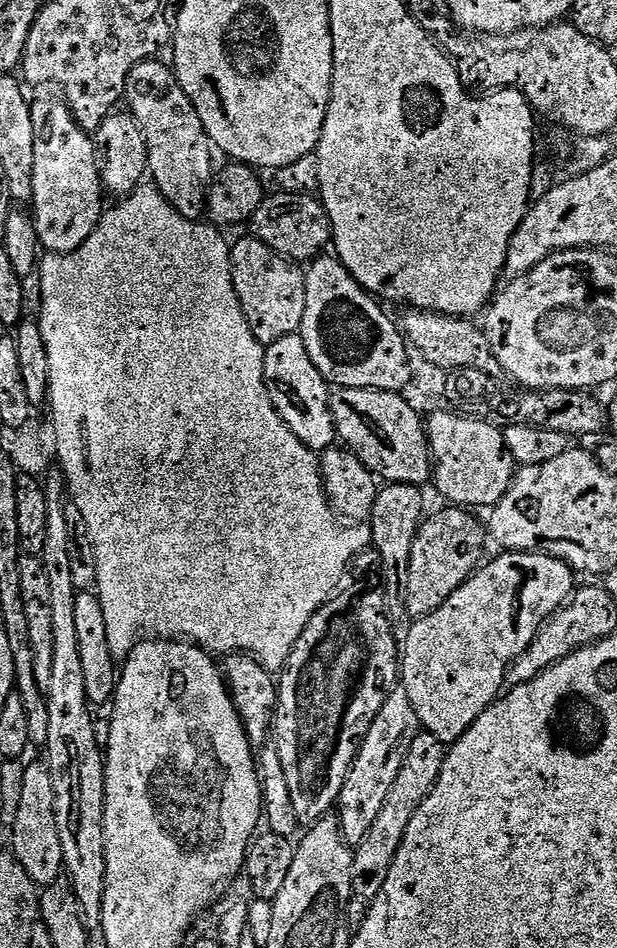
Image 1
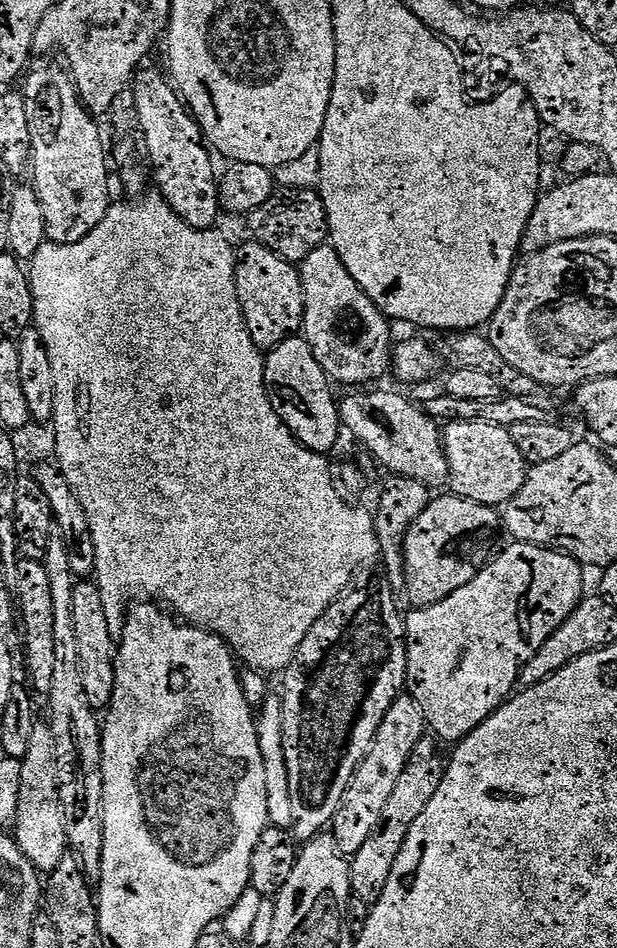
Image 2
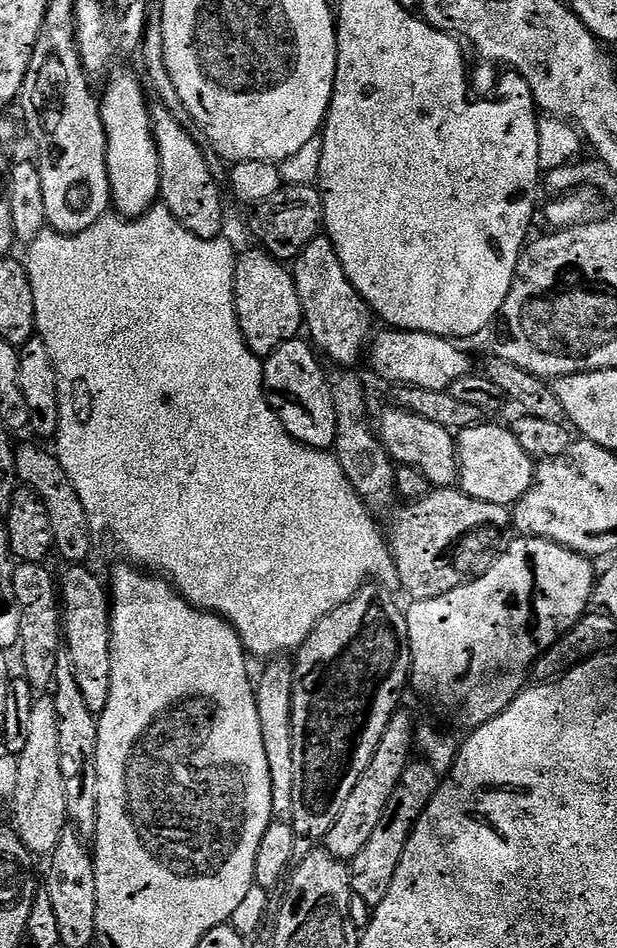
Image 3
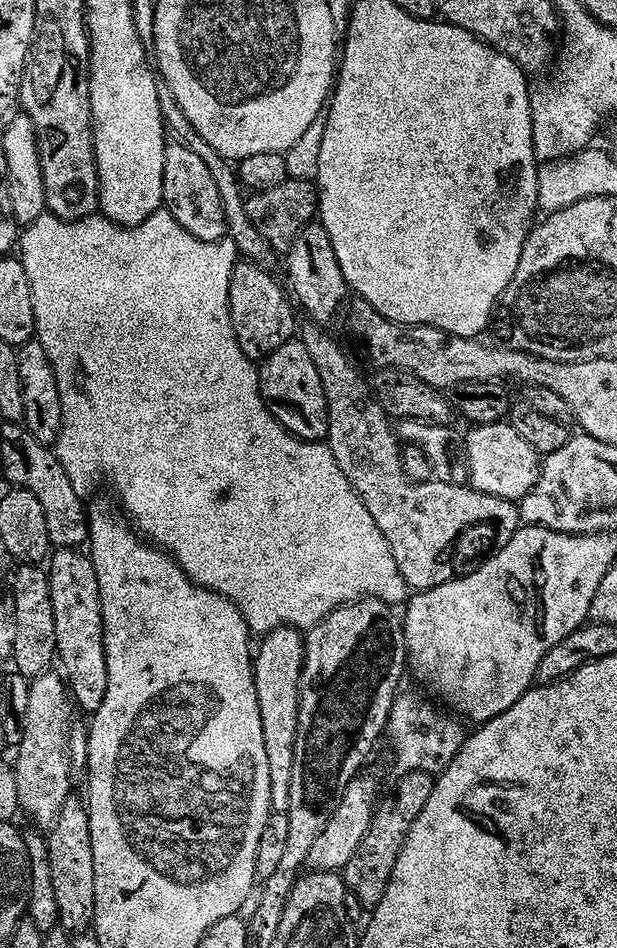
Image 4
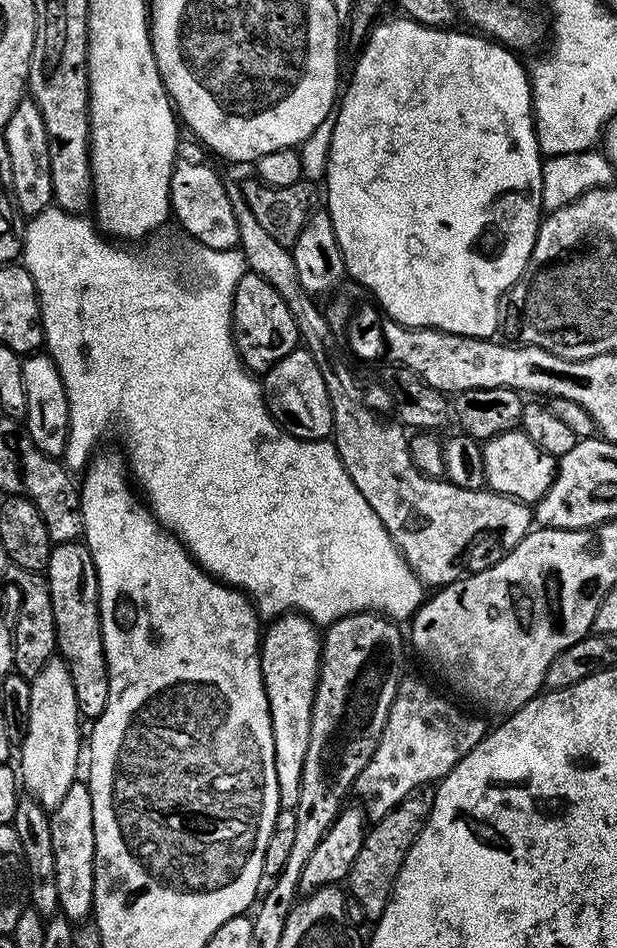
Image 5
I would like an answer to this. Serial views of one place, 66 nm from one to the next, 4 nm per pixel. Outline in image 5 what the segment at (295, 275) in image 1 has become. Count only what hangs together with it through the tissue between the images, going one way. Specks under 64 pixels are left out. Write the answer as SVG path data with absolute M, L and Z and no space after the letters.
M246 274L236 291L232 305L232 323L236 333L236 348L244 365L253 374L267 374L282 358L301 347L300 331L290 314L290 306L282 302L282 294L261 276Z

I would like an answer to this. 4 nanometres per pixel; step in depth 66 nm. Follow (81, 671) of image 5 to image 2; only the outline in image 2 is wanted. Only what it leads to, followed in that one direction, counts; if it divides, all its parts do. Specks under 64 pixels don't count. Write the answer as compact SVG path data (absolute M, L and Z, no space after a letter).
M88 578L74 586L74 638L78 638L78 666L82 666L82 686L90 706L97 710L107 709L112 703L114 678L116 677L117 641L106 622L106 606L102 606L102 594L98 586Z

